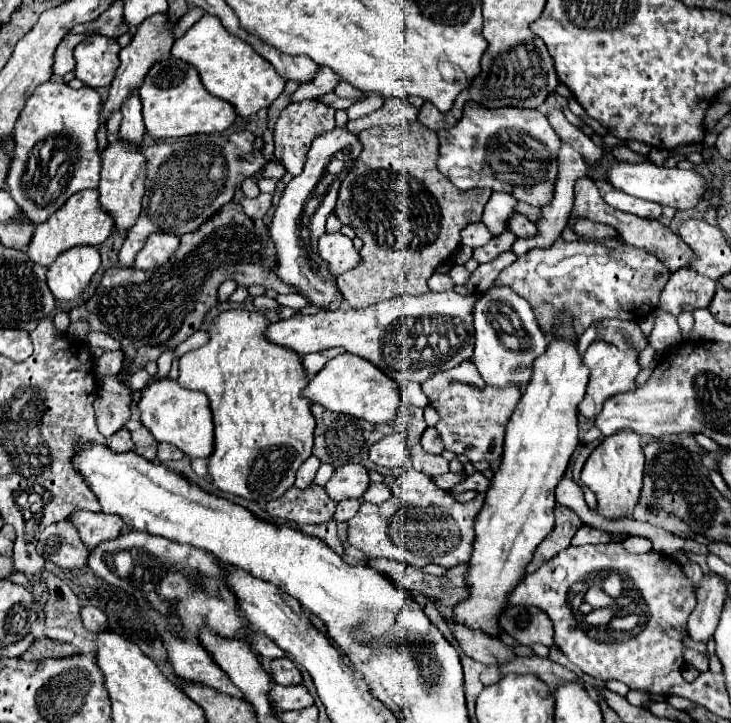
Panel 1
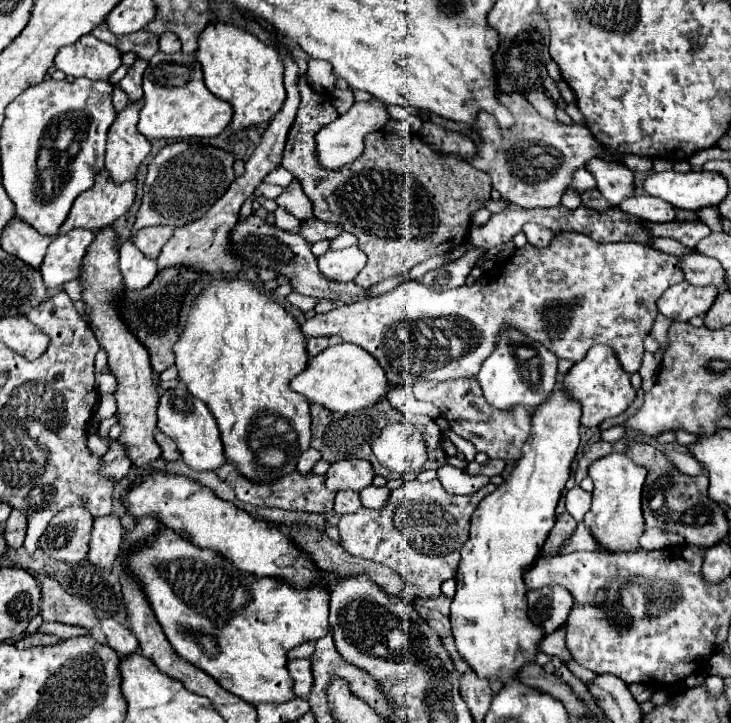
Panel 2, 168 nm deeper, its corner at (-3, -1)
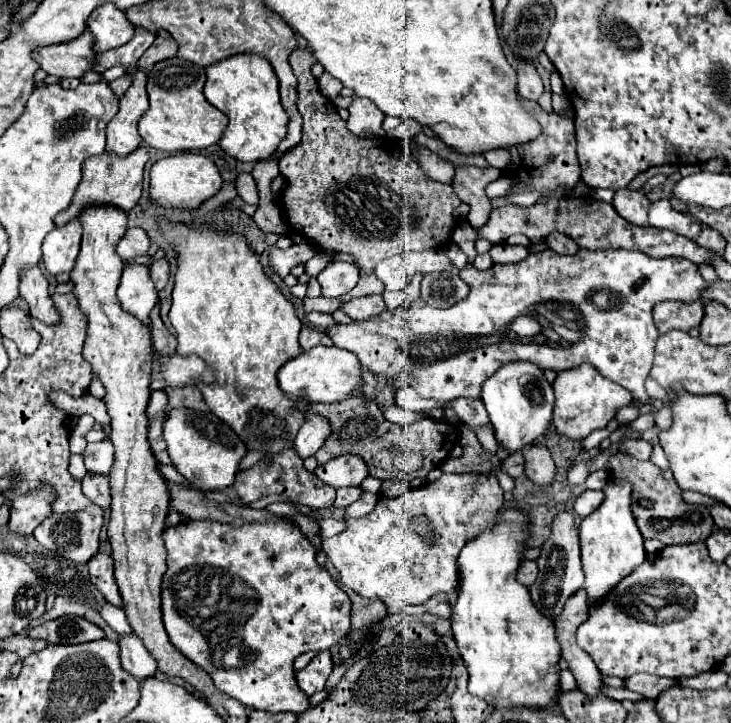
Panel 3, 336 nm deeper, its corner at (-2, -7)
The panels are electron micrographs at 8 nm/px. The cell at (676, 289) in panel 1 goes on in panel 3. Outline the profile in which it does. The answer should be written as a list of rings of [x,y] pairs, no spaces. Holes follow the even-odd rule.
[[[661,302],[653,308],[653,320],[659,334],[667,334],[671,330],[689,332],[697,328],[703,318],[703,302],[681,304],[681,302]]]

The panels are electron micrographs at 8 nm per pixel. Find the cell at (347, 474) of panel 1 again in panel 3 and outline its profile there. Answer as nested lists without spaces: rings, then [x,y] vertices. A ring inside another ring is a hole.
[[[341,454],[339,458],[331,458],[329,462],[317,466],[315,474],[319,480],[323,480],[333,488],[359,486],[363,478],[369,476],[367,464],[363,462],[363,458],[355,454]]]

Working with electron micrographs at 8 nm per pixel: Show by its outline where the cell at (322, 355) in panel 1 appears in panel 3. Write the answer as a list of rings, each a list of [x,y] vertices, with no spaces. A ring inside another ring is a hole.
[[[303,324],[301,334],[299,334],[299,344],[301,344],[303,350],[309,350],[309,348],[313,348],[313,346],[317,346],[317,344],[331,346],[333,342],[331,342],[331,338],[329,338],[323,330],[317,330],[317,328],[311,328],[311,326]]]

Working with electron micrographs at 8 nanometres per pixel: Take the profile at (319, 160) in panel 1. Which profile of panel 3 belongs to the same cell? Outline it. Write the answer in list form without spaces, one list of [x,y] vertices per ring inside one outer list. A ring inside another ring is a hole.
[[[355,98],[353,104],[349,106],[349,120],[347,128],[357,134],[357,136],[367,136],[367,138],[381,138],[385,136],[381,124],[383,124],[385,114],[371,102],[369,98]]]

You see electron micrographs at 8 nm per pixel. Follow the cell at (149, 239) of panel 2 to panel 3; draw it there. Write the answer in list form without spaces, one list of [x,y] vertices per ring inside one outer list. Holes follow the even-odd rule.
[[[129,228],[123,238],[119,240],[117,244],[117,254],[123,258],[123,260],[131,260],[131,258],[137,258],[137,256],[145,256],[149,250],[149,238],[145,234],[143,228]]]

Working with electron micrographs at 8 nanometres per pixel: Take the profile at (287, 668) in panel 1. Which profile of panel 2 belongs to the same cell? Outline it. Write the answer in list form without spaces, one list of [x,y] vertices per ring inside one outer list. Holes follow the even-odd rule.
[[[306,658],[304,660],[288,660],[286,668],[294,680],[294,686],[292,686],[294,694],[298,698],[308,698],[308,692],[312,688],[312,672],[310,672],[308,660]]]

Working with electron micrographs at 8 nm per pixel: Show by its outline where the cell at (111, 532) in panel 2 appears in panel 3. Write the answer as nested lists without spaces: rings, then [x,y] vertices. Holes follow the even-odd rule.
[[[95,554],[95,558],[91,558],[87,562],[87,566],[89,566],[91,584],[105,596],[105,600],[109,604],[123,608],[123,600],[121,600],[119,588],[113,578],[113,570],[111,570],[111,556],[109,554]]]

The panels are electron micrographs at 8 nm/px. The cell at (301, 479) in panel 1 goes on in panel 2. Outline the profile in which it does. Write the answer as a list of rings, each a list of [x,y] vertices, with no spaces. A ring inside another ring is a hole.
[[[310,448],[308,452],[304,452],[304,454],[300,456],[300,462],[298,462],[298,470],[300,470],[300,474],[308,474],[320,458],[322,458],[320,452],[316,452],[314,448]]]

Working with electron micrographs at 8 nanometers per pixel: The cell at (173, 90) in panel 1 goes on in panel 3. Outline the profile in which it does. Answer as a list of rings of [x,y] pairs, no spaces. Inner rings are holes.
[[[169,58],[149,68],[147,94],[151,106],[147,110],[147,116],[143,116],[139,122],[139,134],[143,142],[165,152],[203,150],[211,144],[217,144],[223,130],[227,128],[227,116],[205,100],[203,86],[205,68],[199,64],[181,58]]]

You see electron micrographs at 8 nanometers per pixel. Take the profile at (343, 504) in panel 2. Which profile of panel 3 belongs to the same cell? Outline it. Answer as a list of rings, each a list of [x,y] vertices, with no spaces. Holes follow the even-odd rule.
[[[349,486],[349,488],[337,488],[337,500],[335,506],[337,508],[347,508],[351,502],[355,502],[359,496],[363,494],[361,486]]]

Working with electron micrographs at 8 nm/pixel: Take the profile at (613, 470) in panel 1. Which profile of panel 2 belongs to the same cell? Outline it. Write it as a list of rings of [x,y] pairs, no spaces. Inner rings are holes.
[[[612,452],[590,464],[588,476],[594,482],[592,508],[584,516],[586,528],[602,544],[602,548],[638,548],[638,538],[644,532],[642,518],[642,484],[646,468],[630,460],[624,452]]]

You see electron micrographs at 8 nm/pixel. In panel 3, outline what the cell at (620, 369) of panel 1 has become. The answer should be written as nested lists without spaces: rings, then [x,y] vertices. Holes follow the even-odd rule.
[[[589,364],[557,372],[557,378],[553,382],[553,392],[555,392],[553,428],[571,440],[583,440],[593,430],[605,428],[607,422],[615,416],[615,410],[631,402],[629,390],[615,384],[613,380],[599,376],[599,372]]]

